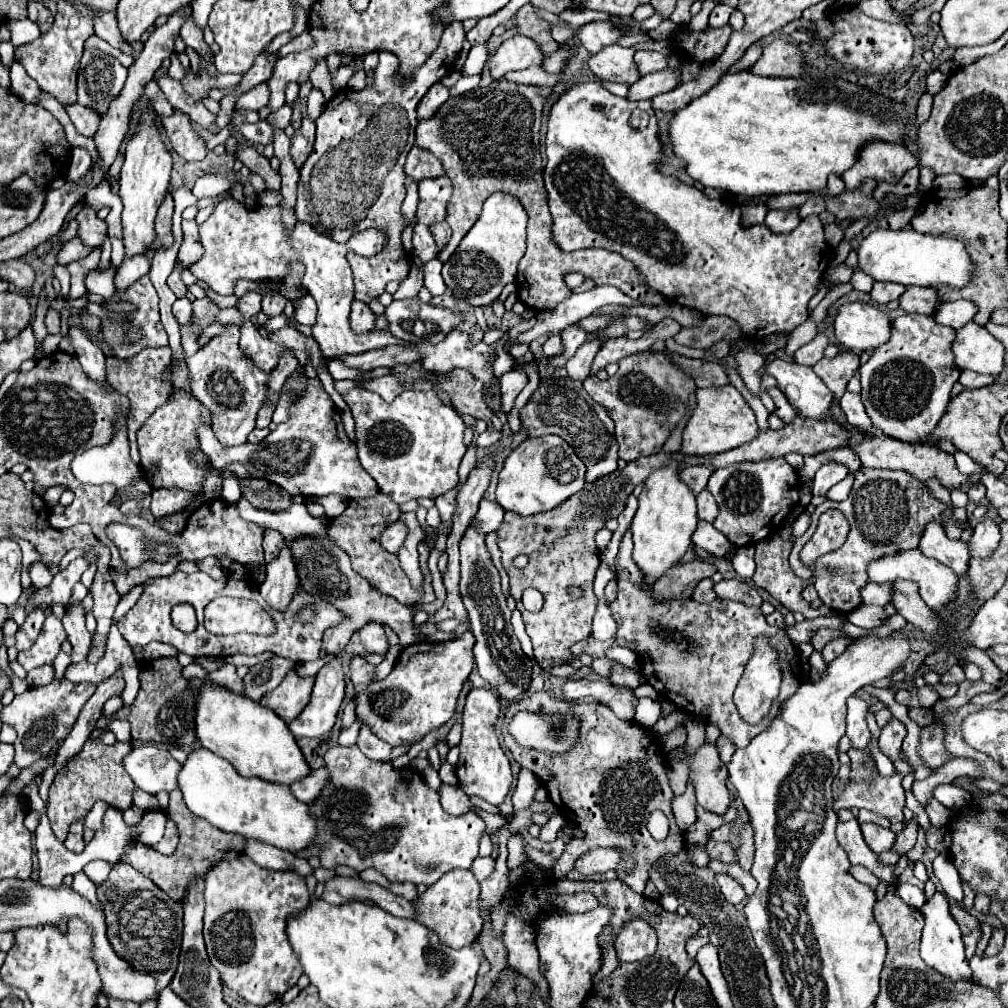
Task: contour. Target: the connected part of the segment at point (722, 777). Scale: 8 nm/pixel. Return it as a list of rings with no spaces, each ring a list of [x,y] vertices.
[[[704,744],[690,760],[690,780],[696,786],[698,804],[718,816],[726,814],[730,806],[730,792],[726,788],[728,772],[718,758],[718,750],[712,744]]]

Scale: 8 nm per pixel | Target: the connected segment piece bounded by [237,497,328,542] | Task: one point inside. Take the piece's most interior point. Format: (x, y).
(296, 521)

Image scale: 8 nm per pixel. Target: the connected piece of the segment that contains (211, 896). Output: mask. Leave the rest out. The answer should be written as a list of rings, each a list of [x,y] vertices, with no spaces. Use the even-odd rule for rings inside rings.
[[[248,856],[222,860],[206,874],[204,940],[226,988],[248,1004],[266,1006],[298,982],[302,966],[290,948],[286,918],[302,912],[308,902],[310,894],[300,874],[260,868]]]

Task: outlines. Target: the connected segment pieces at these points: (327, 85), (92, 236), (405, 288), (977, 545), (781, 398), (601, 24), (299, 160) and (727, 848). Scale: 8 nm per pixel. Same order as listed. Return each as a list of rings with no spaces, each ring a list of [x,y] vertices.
[[[316,60],[316,66],[309,76],[312,85],[319,90],[322,90],[326,101],[331,100],[337,90],[330,82],[330,73],[326,64],[326,60]]]
[[[84,206],[84,208],[78,212],[76,220],[78,220],[78,238],[80,238],[86,246],[96,248],[96,246],[100,246],[100,244],[104,242],[104,236],[106,236],[108,226],[106,226],[104,220],[98,220],[98,218],[96,218],[96,212],[94,212],[92,208]]]
[[[412,256],[412,264],[408,270],[408,278],[400,284],[400,288],[396,290],[394,298],[412,298],[418,296],[420,288],[422,288],[422,264],[420,260],[416,260],[416,256]]]
[[[984,516],[984,520],[974,528],[974,536],[968,542],[970,556],[986,558],[994,552],[994,548],[1000,542],[1000,530],[998,524],[992,520],[992,516]]]
[[[772,388],[772,390],[770,390],[770,396],[772,396],[774,404],[776,404],[774,414],[778,414],[784,424],[792,424],[792,420],[796,418],[796,410],[786,402],[786,396],[784,396],[778,388]]]
[[[594,20],[594,22],[582,24],[576,32],[576,38],[590,54],[596,54],[600,48],[604,48],[608,44],[616,44],[616,40],[620,38],[620,30],[616,28],[616,24],[610,24],[604,20]]]
[[[306,116],[302,118],[302,128],[296,130],[296,134],[292,136],[292,146],[290,146],[292,160],[296,162],[298,168],[302,168],[304,160],[310,156],[314,148],[314,140],[316,140],[316,124]]]
[[[710,836],[708,844],[706,844],[706,848],[708,848],[710,858],[714,858],[714,860],[730,862],[730,864],[732,864],[732,862],[736,862],[734,846],[732,846],[732,844],[728,844],[728,842],[716,842],[716,840],[712,840]]]

